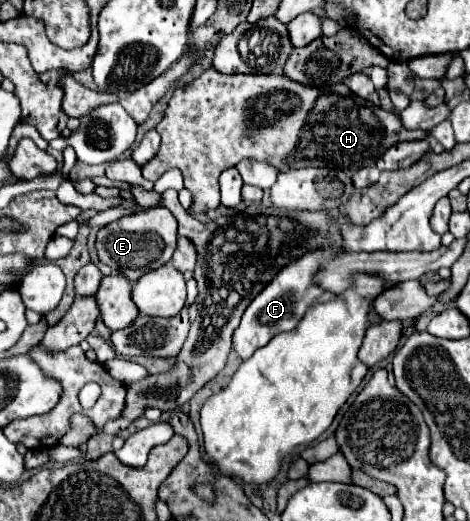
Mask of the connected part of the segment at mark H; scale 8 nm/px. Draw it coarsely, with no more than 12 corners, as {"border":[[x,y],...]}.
{"border":[[207,69],[177,87],[161,147],[193,213],[241,159],[359,169],[429,139],[333,85]]}

